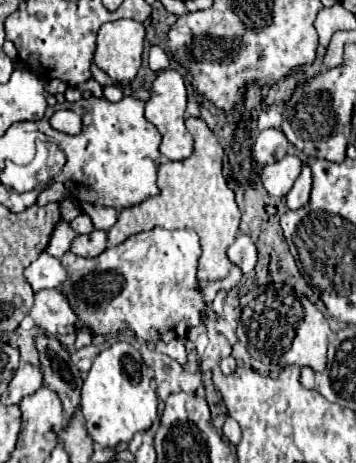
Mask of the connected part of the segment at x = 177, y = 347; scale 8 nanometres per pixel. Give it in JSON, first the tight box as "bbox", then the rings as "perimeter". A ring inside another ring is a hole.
{"bbox":[154,338,186,364],"perimeter":[[[176,338],[172,342],[156,342],[154,348],[162,354],[168,354],[172,358],[176,358],[180,364],[186,364],[186,350],[184,350],[184,340]]]}

